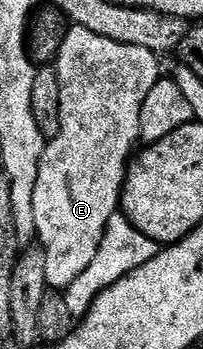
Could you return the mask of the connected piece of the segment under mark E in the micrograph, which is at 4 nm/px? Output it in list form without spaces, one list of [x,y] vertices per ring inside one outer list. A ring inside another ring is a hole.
[[[72,26],[67,29],[64,45],[60,48],[58,57],[58,65],[60,64],[60,81],[58,80],[60,90],[60,131],[54,137],[57,156],[45,155],[43,162],[40,164],[40,181],[32,199],[32,216],[36,218],[36,232],[40,235],[41,242],[44,243],[42,251],[46,262],[49,289],[56,290],[56,288],[60,288],[60,290],[67,290],[79,275],[86,272],[90,264],[94,262],[94,258],[98,258],[106,226],[110,222],[110,218],[117,215],[118,209],[121,207],[130,161],[137,151],[136,144],[141,143],[140,123],[142,122],[142,110],[146,102],[146,96],[150,94],[150,90],[154,90],[156,83],[162,78],[160,64],[156,60],[159,60],[157,53],[146,50],[142,46],[126,46],[122,42],[102,38],[102,34],[94,34],[94,30],[86,30],[79,26]]]

